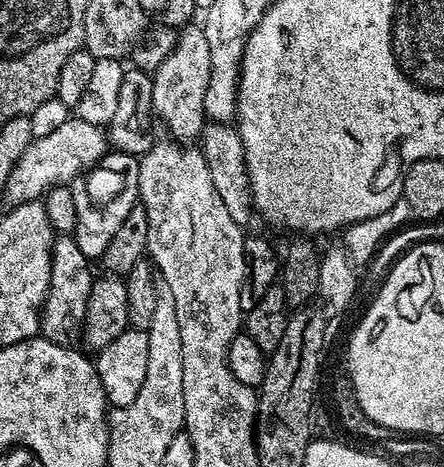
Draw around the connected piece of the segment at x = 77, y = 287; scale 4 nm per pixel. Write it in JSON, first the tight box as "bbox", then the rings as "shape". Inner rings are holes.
{"bbox":[39,234,93,346],"shape":[[[60,234],[51,243],[51,275],[49,292],[43,301],[43,313],[39,320],[42,337],[62,346],[71,346],[80,341],[85,324],[85,308],[89,304],[89,288],[93,281],[92,259],[77,248],[77,240],[69,234]]]}

